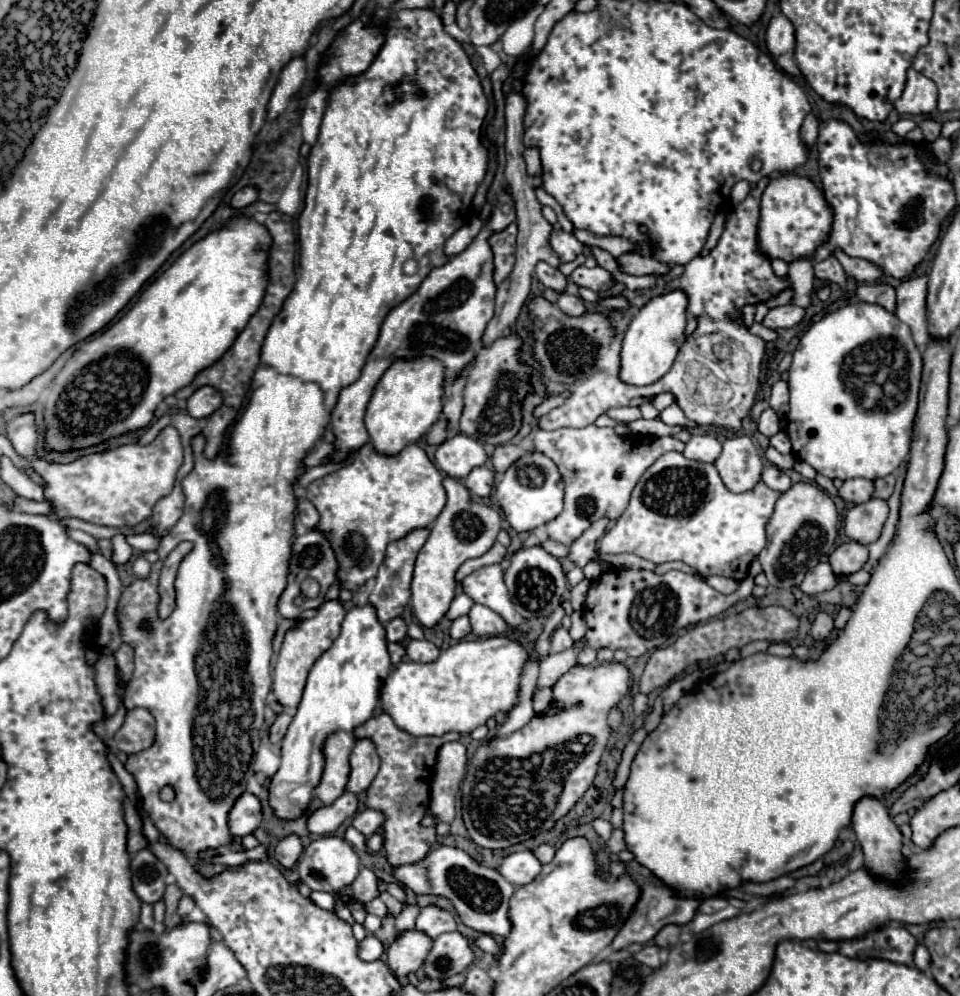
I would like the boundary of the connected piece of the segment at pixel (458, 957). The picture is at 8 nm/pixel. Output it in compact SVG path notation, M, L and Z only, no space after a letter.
M444 933L434 941L426 961L424 961L424 977L452 977L474 961L472 945L458 933Z

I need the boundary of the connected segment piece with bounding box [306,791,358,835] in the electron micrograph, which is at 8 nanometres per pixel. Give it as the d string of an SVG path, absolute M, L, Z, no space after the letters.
M344 793L342 797L338 797L334 803L330 805L324 805L320 809L316 809L306 825L308 825L308 831L314 833L314 835L330 835L334 833L348 817L352 817L358 809L358 795L354 793Z

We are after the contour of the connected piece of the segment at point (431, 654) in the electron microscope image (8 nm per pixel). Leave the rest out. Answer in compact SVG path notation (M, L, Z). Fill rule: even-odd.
M410 641L408 647L406 647L406 655L412 659L412 661L418 661L418 663L432 663L438 659L440 655L440 649L432 643L432 641Z

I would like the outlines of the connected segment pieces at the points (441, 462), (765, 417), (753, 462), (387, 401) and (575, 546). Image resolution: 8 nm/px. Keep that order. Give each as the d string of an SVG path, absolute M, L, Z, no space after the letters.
M460 433L438 445L434 457L440 471L444 471L448 477L464 479L474 467L484 465L486 451L476 439Z
M770 407L764 409L764 413L758 419L758 431L762 435L766 435L766 437L772 437L772 435L776 435L780 431L780 419L774 413L774 409L770 409Z
M748 435L728 437L714 465L726 487L734 493L752 489L762 477L762 469L764 469L762 457L758 455Z
M432 357L414 361L396 361L378 381L366 409L366 429L370 443L378 453L400 453L406 445L418 441L442 415L444 367Z
M606 517L598 519L594 525L590 525L590 529L586 529L586 533L582 533L582 537L570 545L568 559L572 559L578 567L584 567L588 561L598 557L596 543L606 533L608 525L610 525L610 521Z

